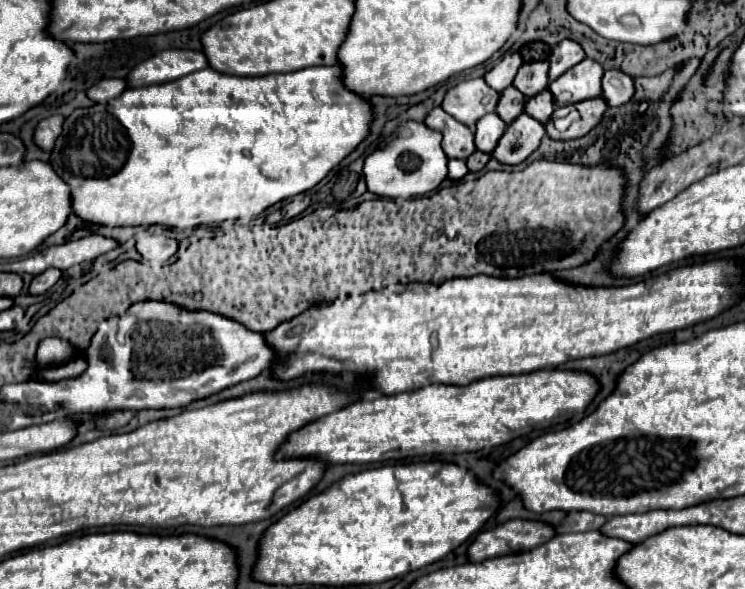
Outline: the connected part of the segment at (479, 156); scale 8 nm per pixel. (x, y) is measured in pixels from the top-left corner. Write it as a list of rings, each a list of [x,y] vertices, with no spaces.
[[[475,150],[475,152],[467,158],[467,168],[469,168],[469,172],[479,172],[479,170],[487,164],[487,160],[489,160],[489,158],[491,158],[489,154]]]

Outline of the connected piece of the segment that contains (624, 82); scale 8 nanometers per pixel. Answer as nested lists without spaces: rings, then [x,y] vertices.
[[[607,70],[603,76],[603,98],[609,106],[621,106],[635,94],[635,80],[621,70]]]

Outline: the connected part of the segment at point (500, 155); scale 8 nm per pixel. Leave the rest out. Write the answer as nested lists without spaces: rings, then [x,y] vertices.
[[[521,114],[513,124],[507,126],[507,132],[501,136],[491,156],[503,164],[519,164],[537,150],[543,134],[545,126],[539,120],[529,114]]]

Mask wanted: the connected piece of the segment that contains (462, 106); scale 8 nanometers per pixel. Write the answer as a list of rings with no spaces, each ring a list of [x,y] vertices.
[[[475,78],[453,86],[445,94],[441,108],[449,112],[455,120],[473,128],[481,116],[495,112],[497,102],[499,102],[499,92],[489,88],[483,78]]]

